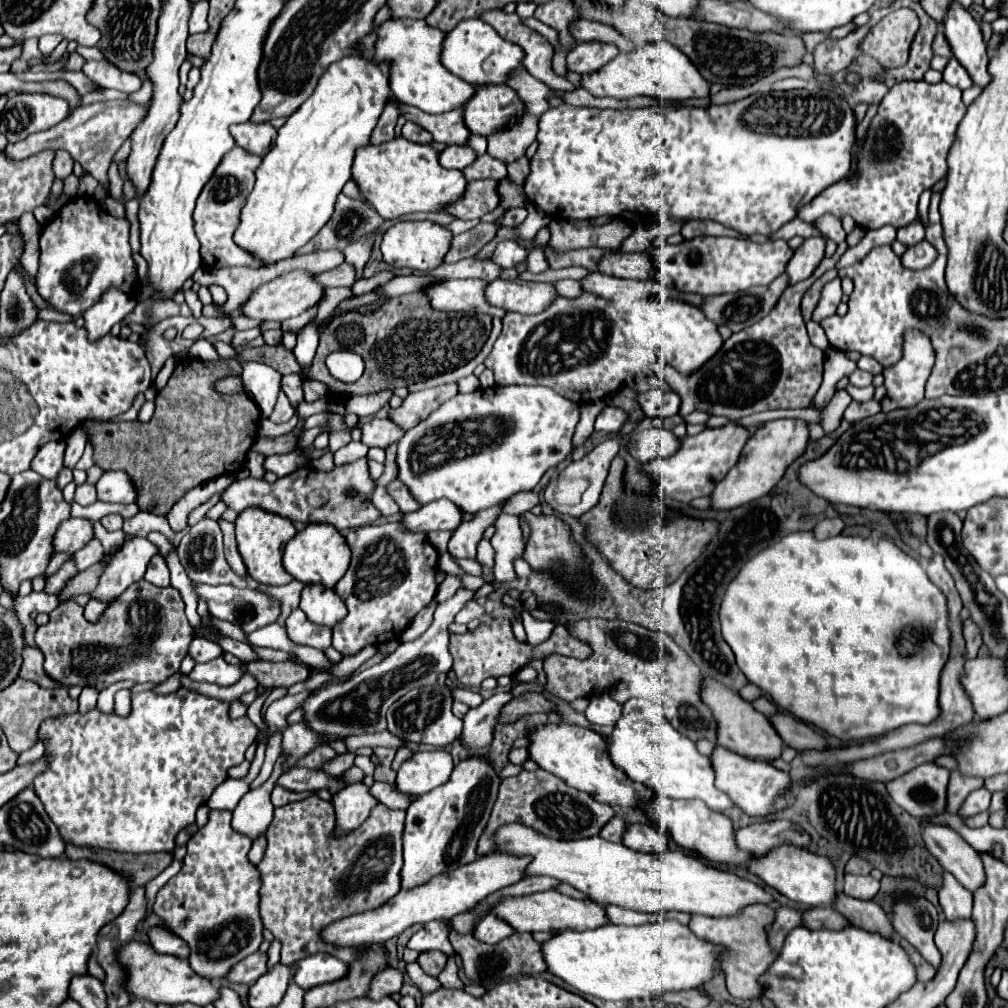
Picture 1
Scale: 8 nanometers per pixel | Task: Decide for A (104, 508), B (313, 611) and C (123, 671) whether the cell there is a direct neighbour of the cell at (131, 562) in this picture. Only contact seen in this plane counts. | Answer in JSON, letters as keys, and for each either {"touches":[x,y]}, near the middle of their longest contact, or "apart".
{"A":"apart","B":"apart","C":{"touches":[126,589]}}

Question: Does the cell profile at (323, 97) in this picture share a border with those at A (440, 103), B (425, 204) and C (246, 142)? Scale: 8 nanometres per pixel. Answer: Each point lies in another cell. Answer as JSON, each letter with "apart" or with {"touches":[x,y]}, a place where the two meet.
{"A":{"touches":[388,72]},"B":{"touches":[353,158]},"C":{"touches":[273,144]}}

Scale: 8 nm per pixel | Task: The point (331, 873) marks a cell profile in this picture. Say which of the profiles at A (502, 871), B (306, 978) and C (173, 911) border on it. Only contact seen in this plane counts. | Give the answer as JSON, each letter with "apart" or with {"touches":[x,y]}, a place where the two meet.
{"A":{"touches":[352,915]},"B":{"touches":[324,954]},"C":{"touches":[259,895]}}

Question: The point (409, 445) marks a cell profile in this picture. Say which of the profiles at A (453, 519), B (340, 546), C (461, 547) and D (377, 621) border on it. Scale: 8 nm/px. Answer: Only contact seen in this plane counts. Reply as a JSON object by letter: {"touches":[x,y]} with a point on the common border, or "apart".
{"A":{"touches":[447,499]},"B":"apart","C":{"touches":[490,507]},"D":"apart"}

